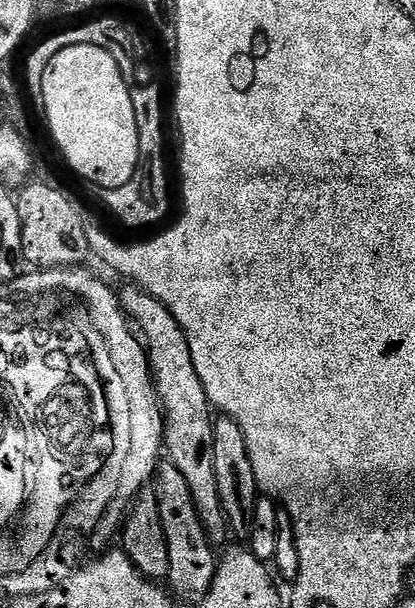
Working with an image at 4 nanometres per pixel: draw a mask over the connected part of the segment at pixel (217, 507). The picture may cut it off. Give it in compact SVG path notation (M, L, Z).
M137 286L126 287L130 288L124 289L122 296L120 292L120 304L122 300L123 308L121 311L133 321L140 336L142 331L142 336L146 339L144 348L150 357L154 390L164 417L165 455L167 452L170 455L167 456L169 463L174 464L180 474L184 474L184 482L188 482L188 490L192 490L194 505L206 531L206 537L211 544L221 546L226 540L226 532L228 536L228 525L220 502L220 490L216 490L216 470L212 462L212 409L204 394L204 386L196 374L196 366L192 366L188 342L176 318L172 318L170 311L160 301Z

